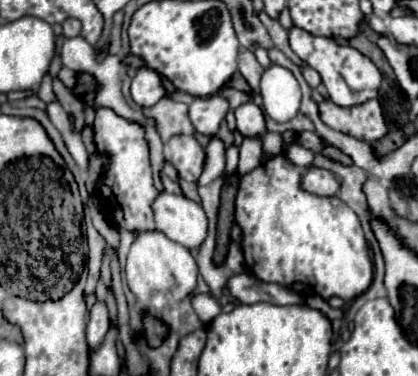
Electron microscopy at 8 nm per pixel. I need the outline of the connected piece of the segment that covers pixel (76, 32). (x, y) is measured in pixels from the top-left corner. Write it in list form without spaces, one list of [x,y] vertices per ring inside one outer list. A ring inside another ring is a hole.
[[[68,18],[68,20],[62,22],[62,34],[64,34],[64,38],[80,36],[80,30],[82,30],[82,26],[80,26],[80,22],[76,18]]]

